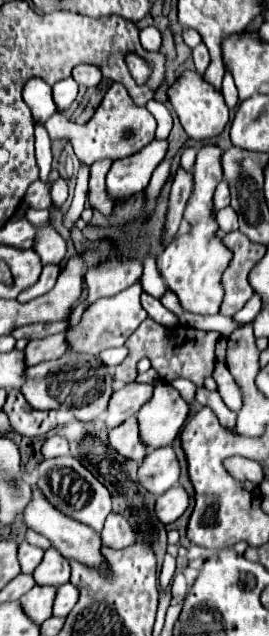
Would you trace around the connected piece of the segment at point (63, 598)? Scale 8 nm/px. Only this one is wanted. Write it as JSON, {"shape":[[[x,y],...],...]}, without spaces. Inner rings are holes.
{"shape":[[[72,583],[60,585],[56,591],[56,597],[54,597],[52,615],[54,617],[66,617],[66,613],[70,613],[70,609],[76,605],[76,601],[78,601],[78,589],[74,589]]]}

